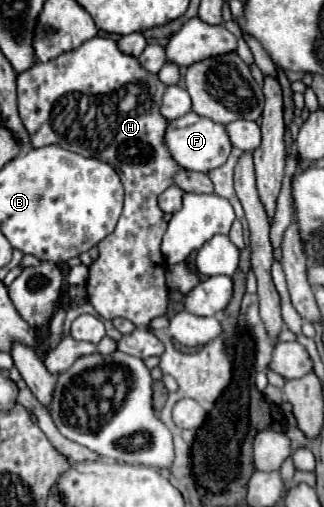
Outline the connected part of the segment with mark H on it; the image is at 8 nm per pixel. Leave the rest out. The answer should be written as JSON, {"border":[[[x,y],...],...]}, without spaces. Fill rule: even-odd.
{"border":[[[93,37],[79,49],[63,53],[47,63],[35,63],[31,69],[17,75],[19,115],[33,147],[57,143],[63,149],[83,157],[105,161],[107,165],[115,167],[117,175],[121,177],[125,207],[115,231],[97,245],[99,259],[89,267],[87,293],[91,305],[103,319],[125,317],[137,327],[147,327],[153,317],[165,315],[169,297],[169,289],[165,285],[165,259],[159,249],[167,221],[163,219],[165,213],[157,205],[157,197],[173,185],[173,177],[181,171],[181,167],[165,145],[165,129],[169,121],[159,111],[165,89],[167,85],[163,85],[155,73],[149,73],[137,57],[123,53],[111,37]]]}

